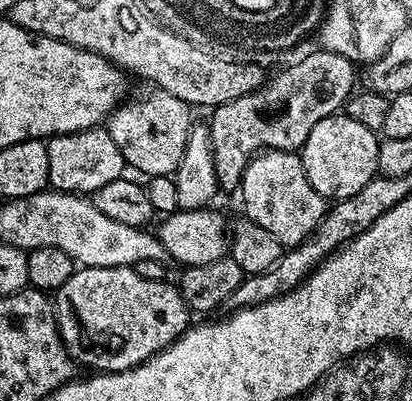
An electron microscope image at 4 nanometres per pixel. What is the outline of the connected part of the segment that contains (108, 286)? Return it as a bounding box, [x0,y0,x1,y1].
[52,266,192,373]

